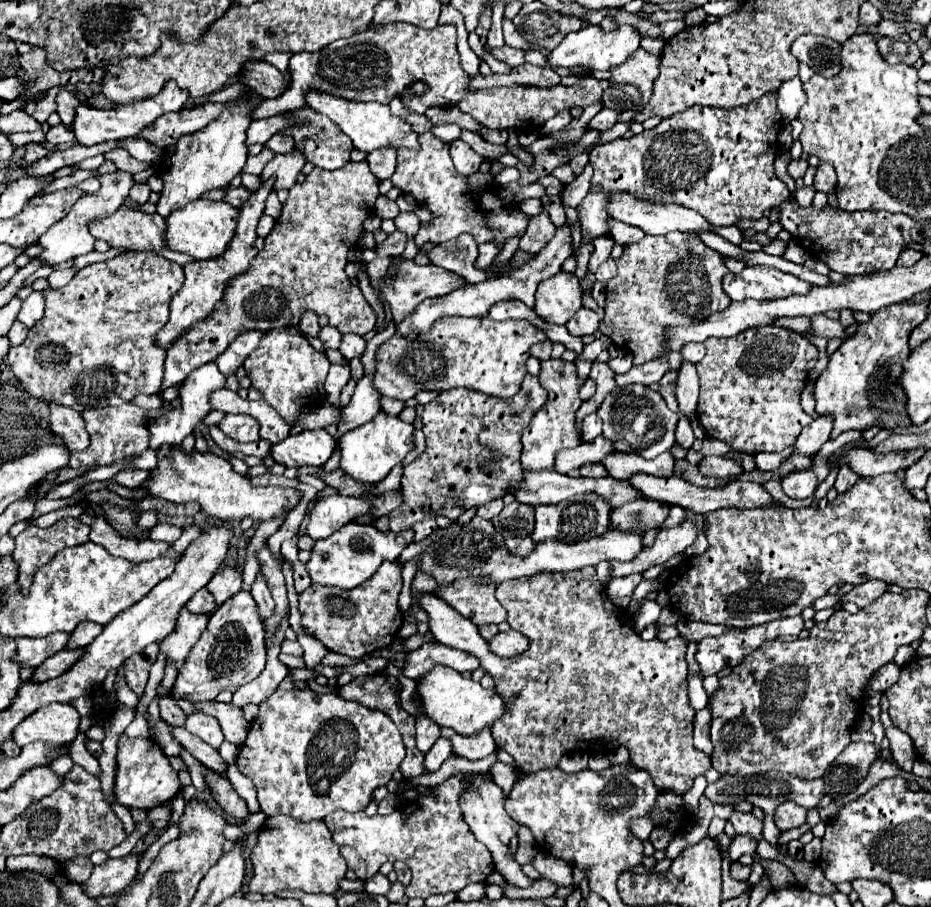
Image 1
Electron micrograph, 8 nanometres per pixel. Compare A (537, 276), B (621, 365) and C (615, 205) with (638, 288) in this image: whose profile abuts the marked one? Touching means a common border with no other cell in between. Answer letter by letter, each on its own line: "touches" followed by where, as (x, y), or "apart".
A: apart
B: touches (631, 353)
C: touches (672, 231)

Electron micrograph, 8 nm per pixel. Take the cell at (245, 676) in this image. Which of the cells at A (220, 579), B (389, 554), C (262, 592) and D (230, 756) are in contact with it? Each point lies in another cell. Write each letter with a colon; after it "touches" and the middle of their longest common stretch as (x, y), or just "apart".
A: touches (223, 603)
B: apart
C: touches (255, 606)
D: apart

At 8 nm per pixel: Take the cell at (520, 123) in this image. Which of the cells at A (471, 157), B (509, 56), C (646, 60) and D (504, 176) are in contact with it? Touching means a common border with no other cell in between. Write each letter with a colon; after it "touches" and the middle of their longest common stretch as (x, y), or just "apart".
A: apart
B: apart
C: touches (603, 91)
D: apart

